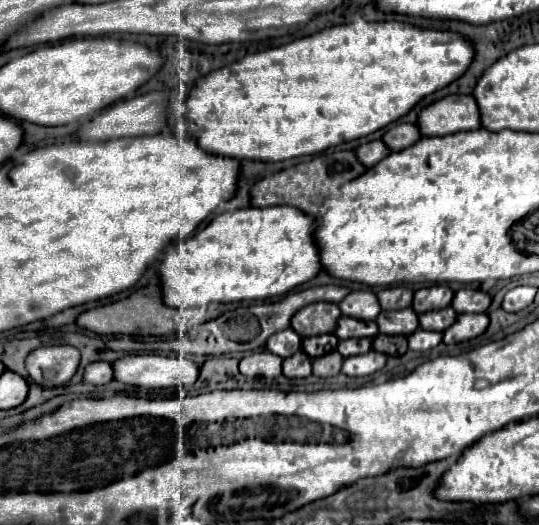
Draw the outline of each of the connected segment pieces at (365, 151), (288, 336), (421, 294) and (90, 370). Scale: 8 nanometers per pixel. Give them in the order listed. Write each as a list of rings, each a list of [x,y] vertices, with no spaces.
[[[374,140],[374,142],[370,142],[370,144],[366,144],[366,146],[360,146],[358,150],[356,150],[356,156],[358,156],[358,160],[362,160],[362,164],[366,164],[366,168],[370,168],[370,166],[374,166],[374,164],[378,164],[384,156],[388,156],[390,154],[390,150],[384,146],[384,142],[380,142],[380,140]]]
[[[288,328],[270,336],[270,340],[266,342],[266,348],[280,358],[288,358],[302,348],[302,338],[292,328]]]
[[[428,286],[428,288],[420,288],[414,292],[414,300],[412,300],[412,308],[414,312],[422,314],[428,310],[440,310],[450,306],[454,292],[448,286]]]
[[[92,362],[86,366],[84,372],[84,382],[94,384],[94,386],[102,386],[108,384],[114,378],[114,370],[110,362]]]

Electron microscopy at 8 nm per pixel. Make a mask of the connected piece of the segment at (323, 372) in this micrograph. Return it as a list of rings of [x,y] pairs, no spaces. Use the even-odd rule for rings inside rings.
[[[334,350],[326,356],[320,356],[320,358],[314,358],[312,360],[312,366],[314,366],[314,376],[320,376],[320,378],[330,378],[330,376],[336,376],[340,374],[340,368],[342,368],[342,362],[344,358]]]

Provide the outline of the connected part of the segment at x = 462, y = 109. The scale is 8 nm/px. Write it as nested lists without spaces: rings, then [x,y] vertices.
[[[444,96],[438,102],[432,102],[418,114],[418,128],[422,128],[422,136],[446,136],[460,130],[476,130],[480,126],[480,114],[476,100],[472,96]]]

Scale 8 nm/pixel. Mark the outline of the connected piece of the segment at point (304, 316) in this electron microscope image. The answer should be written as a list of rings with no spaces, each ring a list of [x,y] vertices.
[[[314,302],[314,304],[308,304],[306,308],[298,310],[292,316],[292,328],[302,338],[320,336],[320,334],[332,334],[340,316],[342,314],[340,314],[338,304]]]

